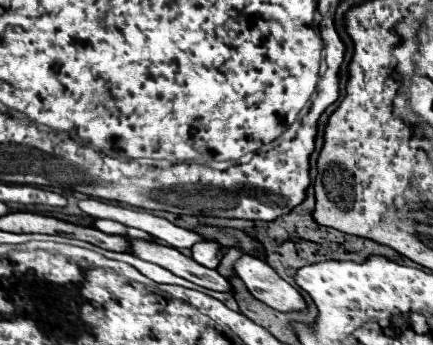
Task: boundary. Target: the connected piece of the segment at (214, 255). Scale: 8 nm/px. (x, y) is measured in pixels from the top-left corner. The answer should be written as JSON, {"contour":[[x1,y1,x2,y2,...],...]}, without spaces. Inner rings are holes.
{"contour":[[202,239,198,245,192,247,192,259,204,267,216,269,222,257,224,257,224,249,218,247,218,243,210,243,210,239]]}

